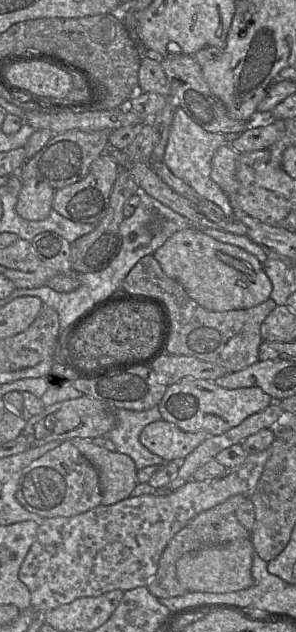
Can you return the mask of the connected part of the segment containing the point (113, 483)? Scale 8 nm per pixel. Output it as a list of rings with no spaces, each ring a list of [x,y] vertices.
[[[93,438],[69,439],[95,467],[101,488],[101,505],[112,505],[131,496],[138,484],[137,468],[126,454],[109,451],[93,443]]]

